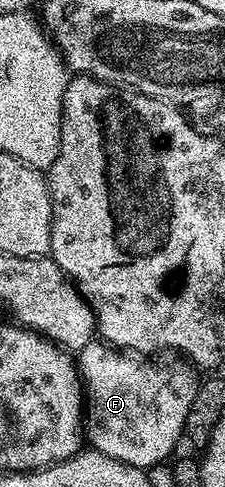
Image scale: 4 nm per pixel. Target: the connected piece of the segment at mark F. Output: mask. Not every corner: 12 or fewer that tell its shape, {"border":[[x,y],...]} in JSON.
{"border":[[78,352],[91,451],[145,470],[182,440],[187,363]]}

